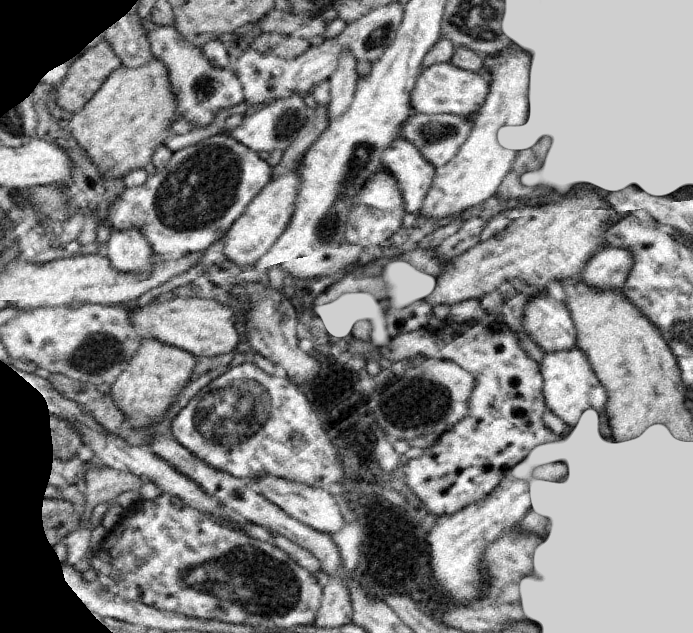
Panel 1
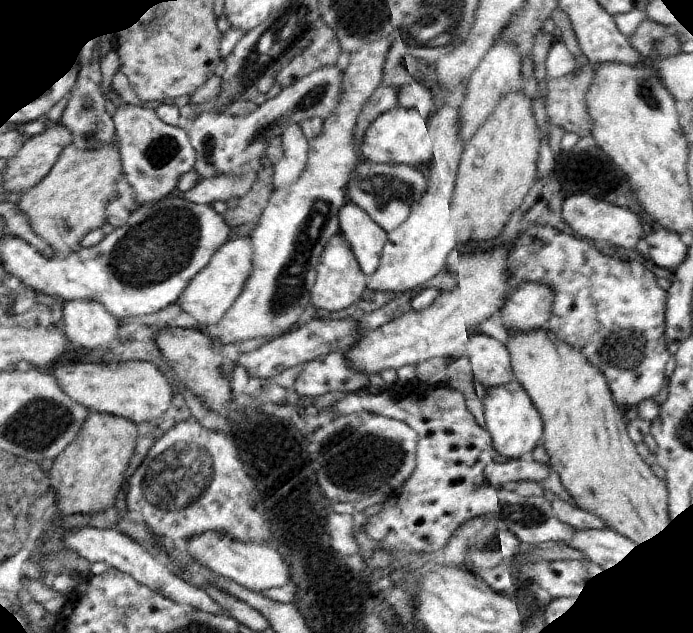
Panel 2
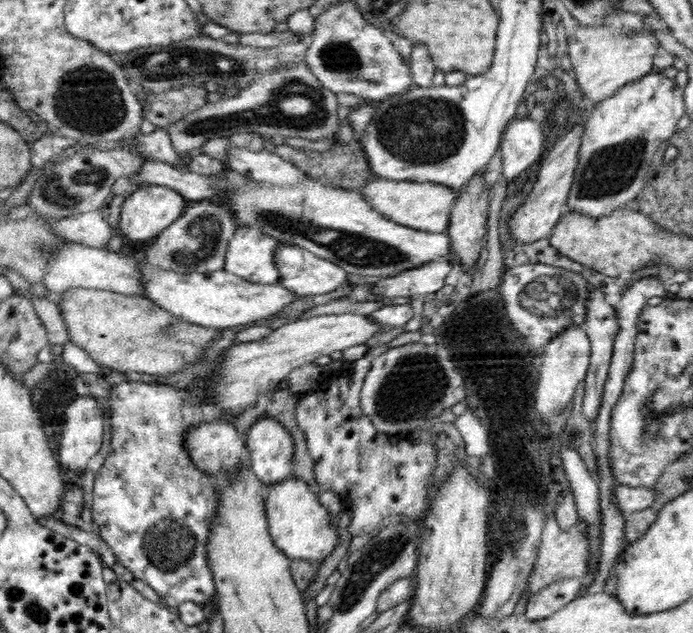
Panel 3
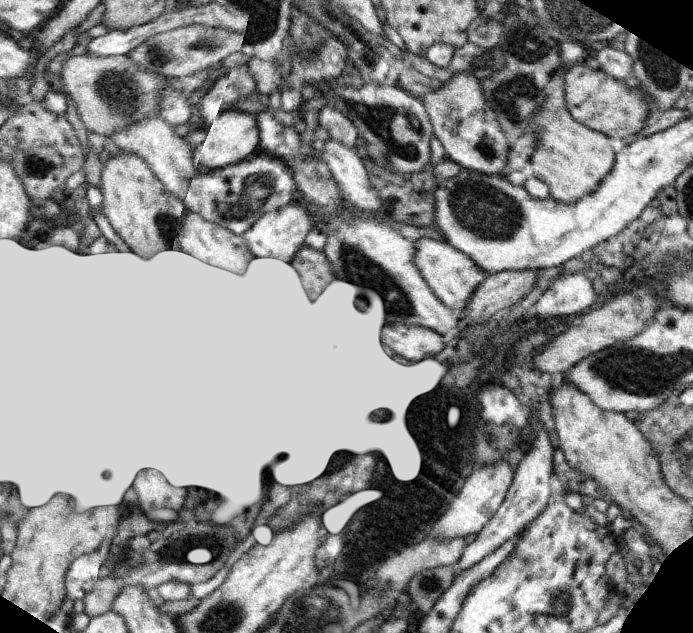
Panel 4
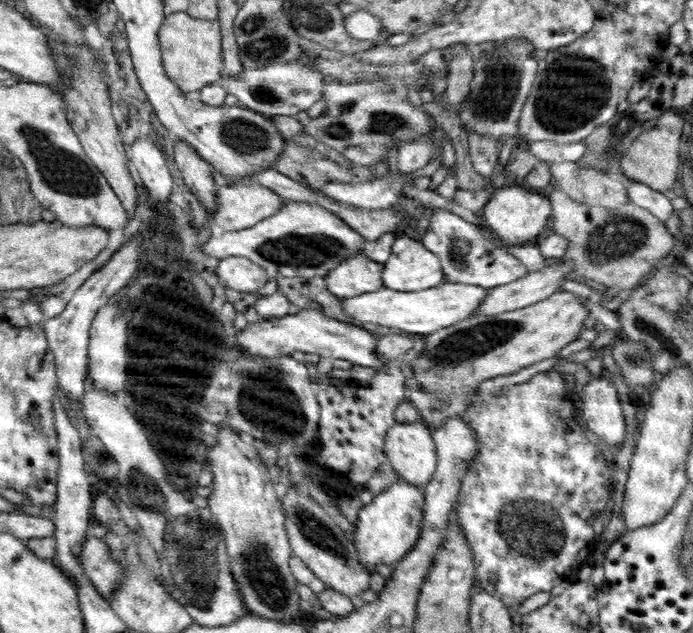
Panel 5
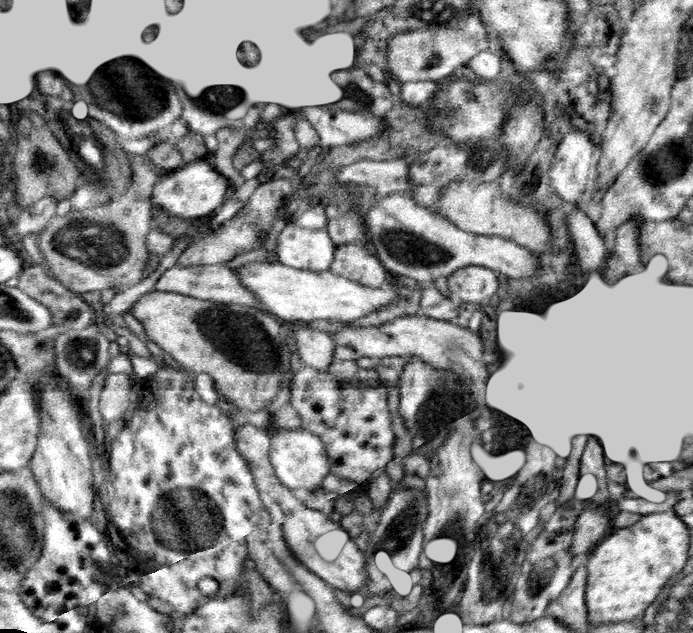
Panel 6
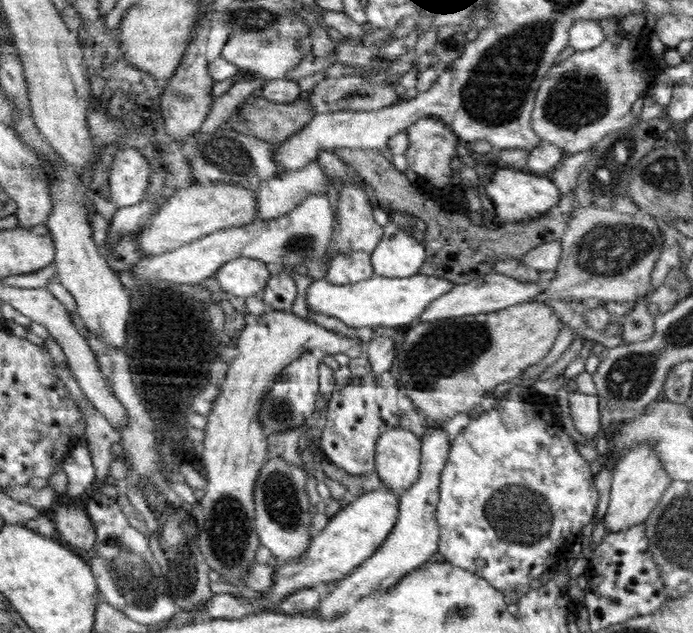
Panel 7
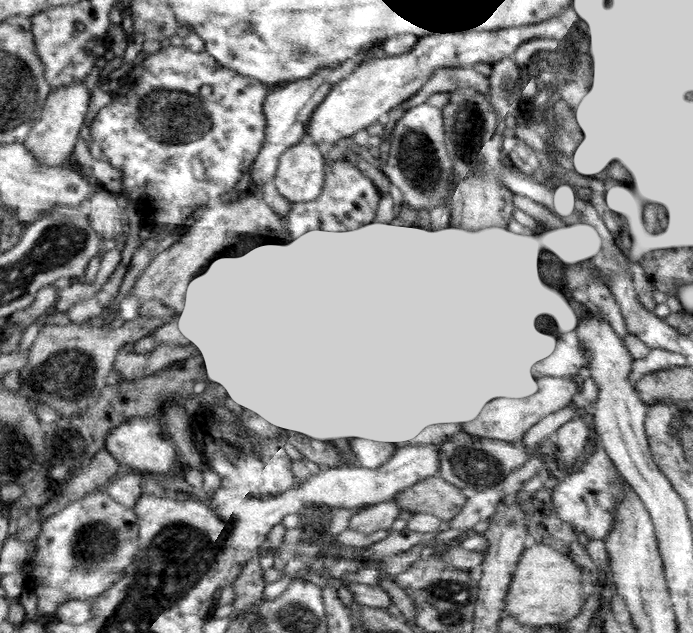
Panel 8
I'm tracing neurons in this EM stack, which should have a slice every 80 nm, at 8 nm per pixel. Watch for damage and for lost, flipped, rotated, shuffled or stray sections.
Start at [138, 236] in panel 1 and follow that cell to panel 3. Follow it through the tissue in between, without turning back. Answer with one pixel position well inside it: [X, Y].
[520, 143]

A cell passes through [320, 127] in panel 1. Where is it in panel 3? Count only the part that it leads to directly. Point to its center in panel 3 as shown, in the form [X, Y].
[345, 168]

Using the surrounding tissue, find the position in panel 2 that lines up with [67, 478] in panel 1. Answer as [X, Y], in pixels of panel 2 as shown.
[14, 560]

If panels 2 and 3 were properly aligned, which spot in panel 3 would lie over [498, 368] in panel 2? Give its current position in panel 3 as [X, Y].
[266, 462]

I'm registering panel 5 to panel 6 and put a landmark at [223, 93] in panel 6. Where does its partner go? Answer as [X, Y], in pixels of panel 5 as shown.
[486, 105]

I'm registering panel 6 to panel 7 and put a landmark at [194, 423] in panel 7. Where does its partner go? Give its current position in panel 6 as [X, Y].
[495, 435]

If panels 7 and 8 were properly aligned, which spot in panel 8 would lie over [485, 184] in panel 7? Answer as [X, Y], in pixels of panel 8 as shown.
[178, 455]

